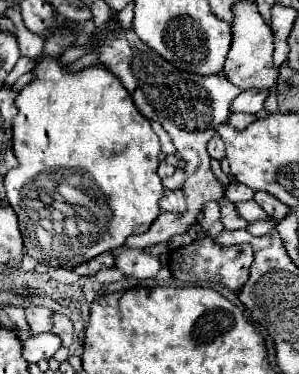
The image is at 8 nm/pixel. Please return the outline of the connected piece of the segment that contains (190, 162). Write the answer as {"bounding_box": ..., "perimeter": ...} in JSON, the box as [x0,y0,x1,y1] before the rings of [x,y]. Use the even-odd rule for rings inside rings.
{"bounding_box":[95,19,269,249],"perimeter":[[[113,19],[103,29],[97,29],[99,43],[95,45],[95,49],[101,53],[101,63],[105,63],[121,79],[123,87],[131,93],[137,109],[147,119],[163,125],[175,149],[187,161],[183,169],[185,182],[182,188],[188,205],[187,213],[182,216],[173,216],[173,213],[163,212],[149,227],[147,233],[133,235],[125,241],[125,247],[129,249],[145,249],[149,245],[167,241],[171,235],[186,233],[195,224],[195,217],[201,211],[203,203],[217,201],[223,197],[223,189],[219,187],[217,179],[211,175],[211,167],[209,167],[211,157],[207,153],[207,143],[217,133],[215,131],[217,123],[227,121],[229,105],[231,105],[231,113],[253,113],[255,115],[263,109],[263,101],[269,93],[267,91],[239,93],[239,89],[229,85],[221,73],[203,77],[203,75],[181,71],[173,67],[169,61],[165,61],[161,55],[151,51],[131,29],[115,33],[115,27],[117,27],[117,19]]]}

